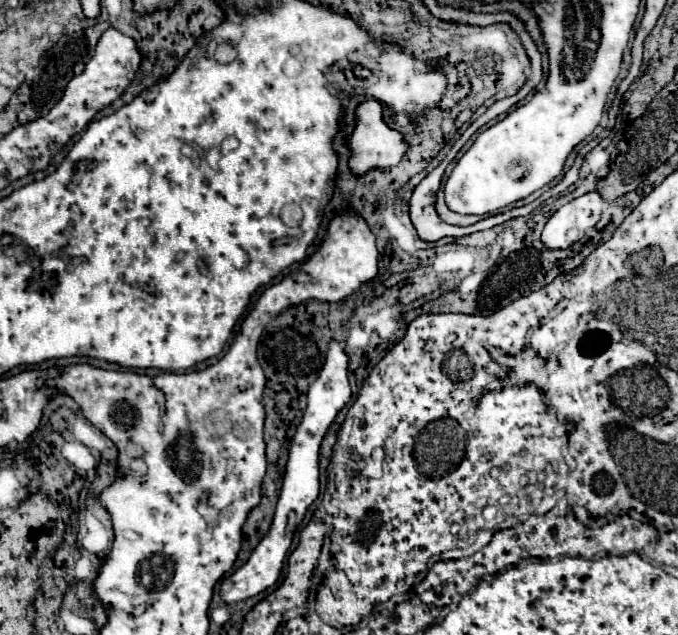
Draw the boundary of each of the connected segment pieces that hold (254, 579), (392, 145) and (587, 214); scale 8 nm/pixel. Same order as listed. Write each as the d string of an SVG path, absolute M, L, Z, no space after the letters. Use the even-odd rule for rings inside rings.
M333 340L329 343L326 354L325 366L319 372L319 378L311 384L307 392L307 408L301 420L301 426L297 428L291 450L289 450L289 462L287 462L287 472L283 478L279 502L275 508L273 524L267 532L267 536L259 542L259 546L253 550L249 560L231 576L227 576L221 586L219 586L219 596L225 604L235 604L235 602L245 602L247 598L253 598L267 588L271 588L283 570L287 552L291 548L293 536L297 526L303 522L309 506L315 502L315 498L320 493L319 482L319 451L323 436L331 422L335 420L337 412L351 400L351 386L349 386L349 356L343 350L339 340Z
M367 100L363 104L359 104L357 108L357 128L351 134L351 150L353 156L349 160L351 168L355 174L365 174L373 168L387 168L387 166L395 166L401 162L401 158L407 152L407 144L403 140L403 136L393 130L391 126L385 124L383 120L383 106L377 100Z
M589 192L561 206L545 224L541 242L549 250L565 250L573 246L587 228L599 222L603 210L603 198L597 192Z

